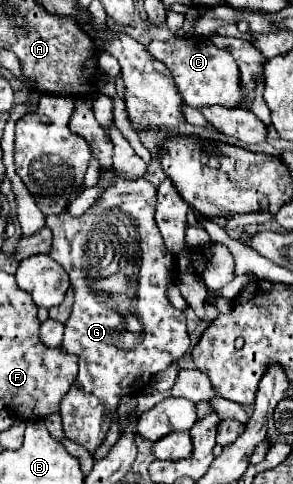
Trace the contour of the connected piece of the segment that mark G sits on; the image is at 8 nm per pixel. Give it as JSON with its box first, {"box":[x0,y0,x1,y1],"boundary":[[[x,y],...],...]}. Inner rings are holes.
{"box":[47,97,189,455],"boundary":[[[89,97],[75,99],[69,129],[89,143],[91,153],[99,161],[99,169],[111,171],[115,179],[115,183],[103,191],[103,195],[87,209],[81,219],[67,219],[67,213],[47,217],[47,227],[53,231],[49,257],[65,267],[71,277],[71,287],[75,291],[75,303],[71,317],[65,323],[61,349],[79,357],[79,373],[69,393],[61,399],[59,415],[65,437],[83,445],[93,455],[95,449],[103,443],[105,433],[111,425],[111,415],[115,413],[121,397],[127,395],[127,389],[137,389],[137,385],[141,385],[143,381],[147,387],[153,375],[167,369],[173,361],[181,359],[189,349],[189,335],[185,327],[185,313],[175,309],[167,299],[167,285],[175,279],[175,261],[155,225],[157,189],[147,179],[123,179],[115,171],[111,163],[113,143],[105,129],[97,123],[93,115],[93,101]]]}

